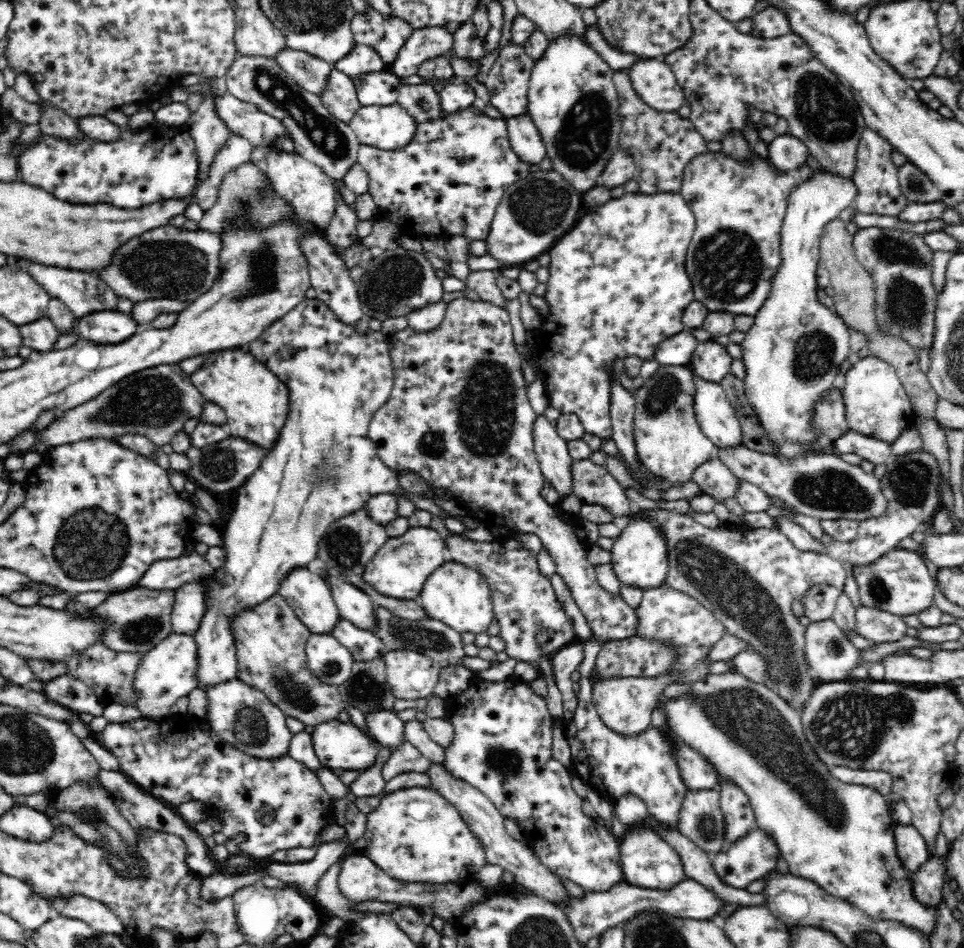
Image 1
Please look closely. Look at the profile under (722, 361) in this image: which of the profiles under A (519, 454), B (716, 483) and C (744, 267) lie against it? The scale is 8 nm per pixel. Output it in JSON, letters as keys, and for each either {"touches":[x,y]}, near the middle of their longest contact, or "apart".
{"A":"apart","B":"apart","C":"apart"}

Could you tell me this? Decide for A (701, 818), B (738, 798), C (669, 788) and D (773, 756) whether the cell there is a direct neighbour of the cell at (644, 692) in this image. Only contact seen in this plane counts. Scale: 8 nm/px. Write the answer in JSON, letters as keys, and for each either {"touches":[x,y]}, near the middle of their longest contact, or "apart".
{"A":"apart","B":"apart","C":{"touches":[607,725]},"D":{"touches":[657,701]}}

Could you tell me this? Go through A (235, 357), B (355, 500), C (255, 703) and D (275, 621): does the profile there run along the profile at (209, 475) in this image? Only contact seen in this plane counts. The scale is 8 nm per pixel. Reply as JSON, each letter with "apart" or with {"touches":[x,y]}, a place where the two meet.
{"A":{"touches":[249,441]},"B":{"touches":[251,472]},"C":"apart","D":"apart"}

